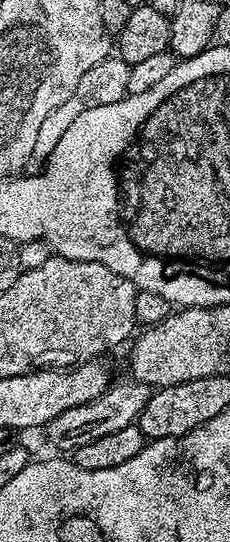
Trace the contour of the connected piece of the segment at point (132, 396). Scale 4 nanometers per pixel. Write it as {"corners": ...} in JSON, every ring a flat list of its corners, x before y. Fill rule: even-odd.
{"corners":[[125,378,121,384,113,383,105,392,98,394,94,402,82,402,82,406,73,406,70,410,58,414,46,426,48,440,57,448,57,453,71,454,78,446,86,446,86,442,94,442,94,438,103,438,106,434,114,434,125,426,137,423,142,410,146,410,146,402,150,402,153,389,141,380]]}

